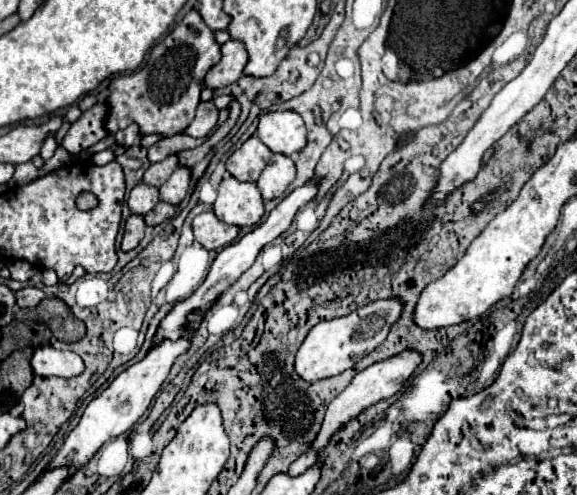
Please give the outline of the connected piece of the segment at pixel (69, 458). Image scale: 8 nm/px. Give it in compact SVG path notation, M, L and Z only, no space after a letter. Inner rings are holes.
M188 324L186 330L188 330L188 336L182 336L176 342L164 340L160 346L154 346L146 354L144 360L132 364L128 370L124 370L120 376L116 376L116 380L100 396L96 396L86 406L86 410L84 410L78 426L66 436L62 448L50 460L48 470L60 468L60 466L68 466L70 474L74 474L78 468L86 466L94 458L94 454L102 448L102 444L106 444L108 440L124 434L126 430L130 430L138 422L138 418L146 412L146 408L150 406L152 398L156 396L156 392L164 384L164 380L166 380L166 376L168 376L174 360L188 350L190 338L192 338L192 334L196 330L196 324Z

